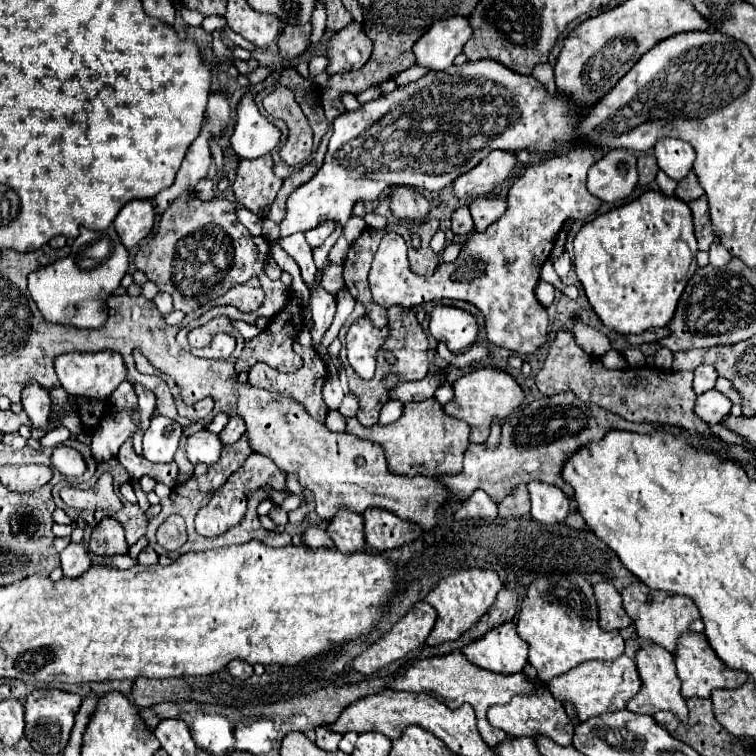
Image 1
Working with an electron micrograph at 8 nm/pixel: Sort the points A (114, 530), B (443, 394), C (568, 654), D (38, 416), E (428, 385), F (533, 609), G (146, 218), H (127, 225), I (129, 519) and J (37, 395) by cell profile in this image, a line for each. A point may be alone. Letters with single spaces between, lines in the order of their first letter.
A
B
C F
D J
E
G H
I

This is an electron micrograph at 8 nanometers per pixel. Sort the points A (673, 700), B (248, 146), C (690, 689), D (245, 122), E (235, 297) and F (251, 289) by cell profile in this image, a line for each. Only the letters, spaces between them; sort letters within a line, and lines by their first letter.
A
B D
C
E F

